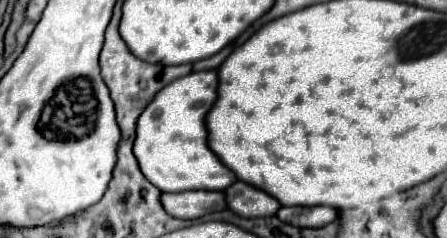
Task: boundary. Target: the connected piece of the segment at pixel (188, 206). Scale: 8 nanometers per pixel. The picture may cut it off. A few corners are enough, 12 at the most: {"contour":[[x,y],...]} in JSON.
{"contour":[[223,192],[163,194],[171,216],[195,220],[227,208]]}

